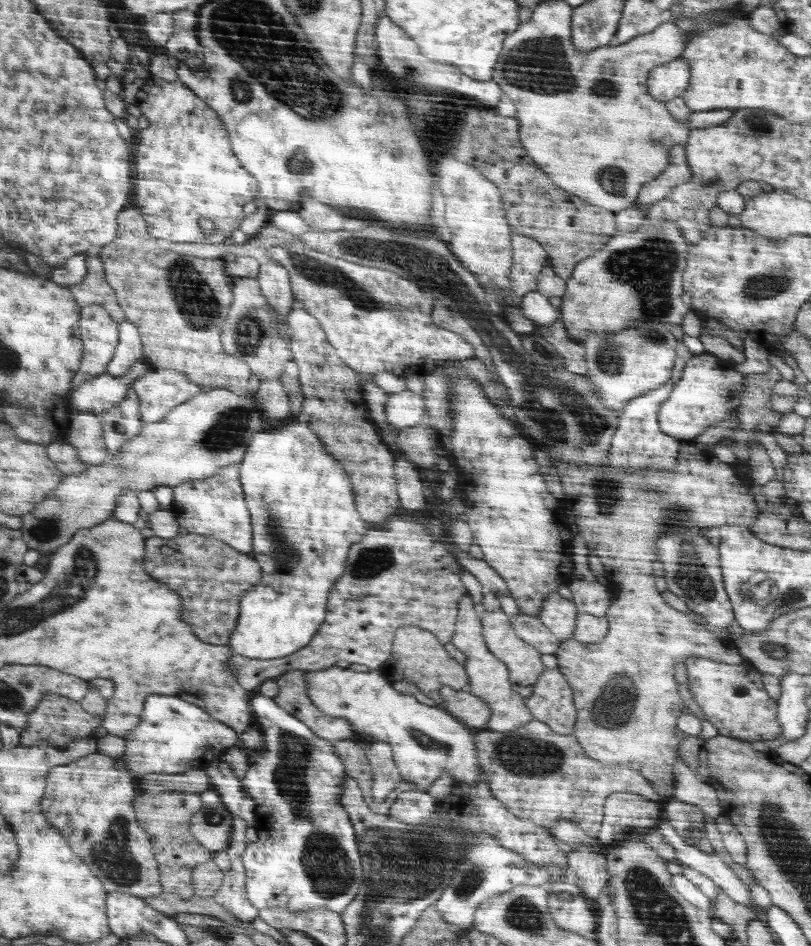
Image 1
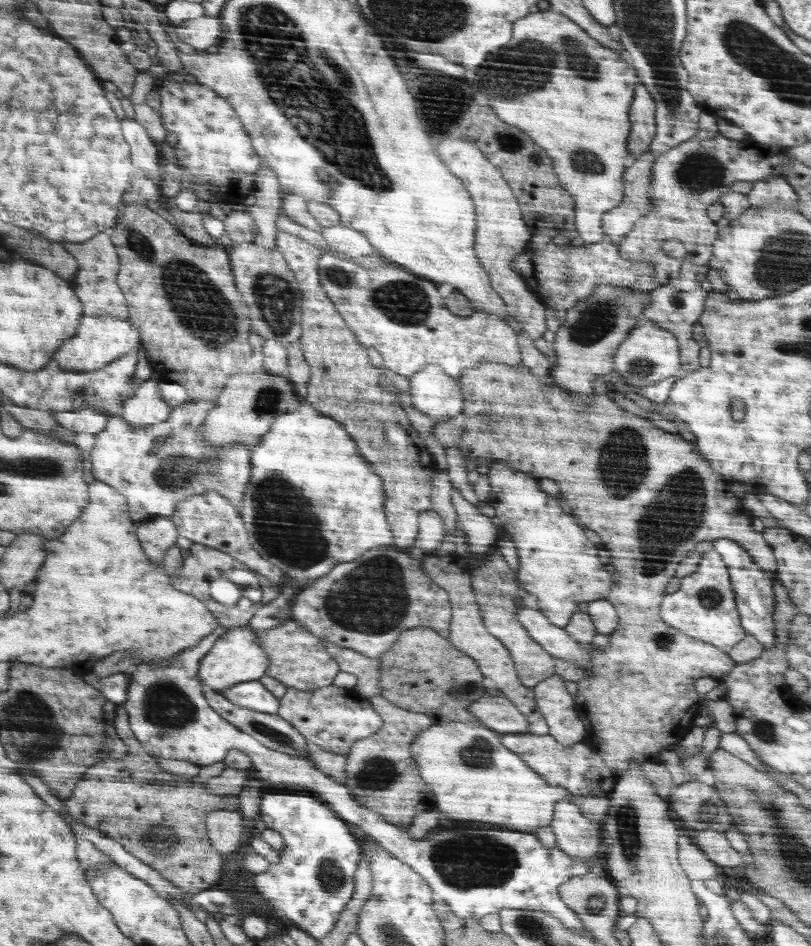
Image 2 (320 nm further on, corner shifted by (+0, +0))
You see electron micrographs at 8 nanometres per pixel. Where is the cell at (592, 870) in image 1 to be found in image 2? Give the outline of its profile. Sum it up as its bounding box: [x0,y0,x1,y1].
[548,802,601,862]

